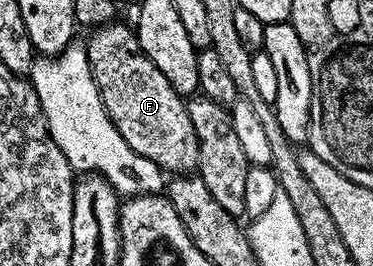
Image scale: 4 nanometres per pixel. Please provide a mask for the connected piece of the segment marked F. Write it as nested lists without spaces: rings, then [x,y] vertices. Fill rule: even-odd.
[[[119,22],[94,28],[90,32],[91,40],[85,43],[93,81],[101,93],[107,115],[117,133],[125,137],[129,149],[141,157],[149,157],[149,161],[156,163],[164,173],[186,176],[198,168],[199,146],[184,96],[179,95],[173,85],[165,81],[161,69],[149,61],[141,49],[138,34]]]

